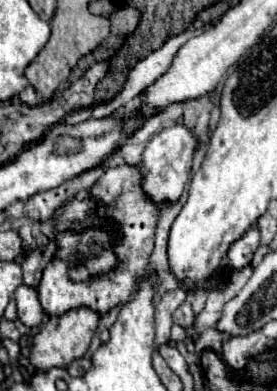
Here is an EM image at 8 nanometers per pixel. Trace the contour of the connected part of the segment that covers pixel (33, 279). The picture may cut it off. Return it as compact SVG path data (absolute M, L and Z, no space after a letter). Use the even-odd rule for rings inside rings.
M31 251L23 263L23 283L27 287L39 289L39 281L41 281L41 253Z

